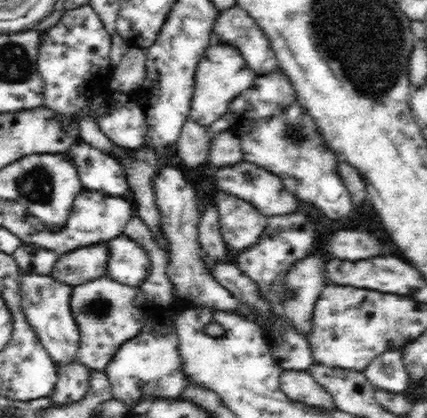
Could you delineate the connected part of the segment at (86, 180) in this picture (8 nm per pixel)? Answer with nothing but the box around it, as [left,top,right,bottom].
[65,140,131,197]

